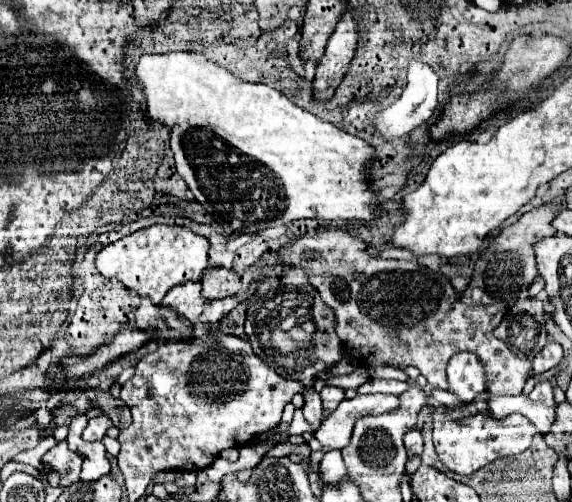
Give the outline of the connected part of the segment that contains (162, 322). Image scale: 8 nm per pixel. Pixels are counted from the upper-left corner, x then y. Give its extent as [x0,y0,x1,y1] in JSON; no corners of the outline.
[133,298,193,338]

